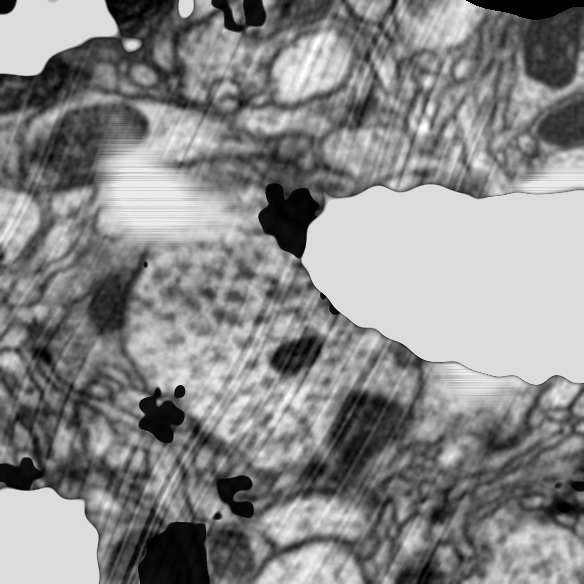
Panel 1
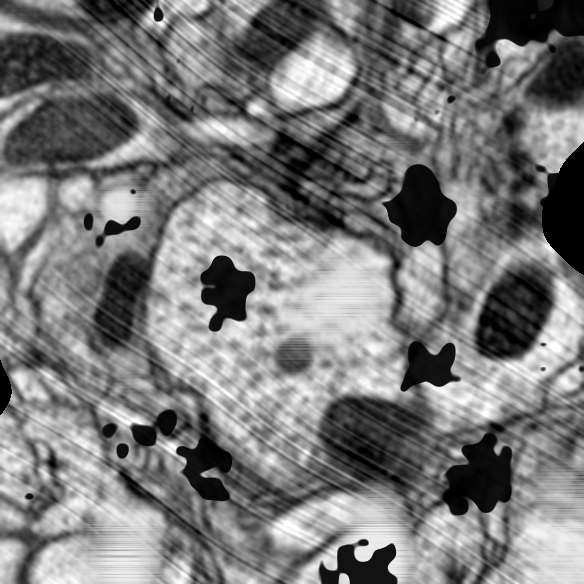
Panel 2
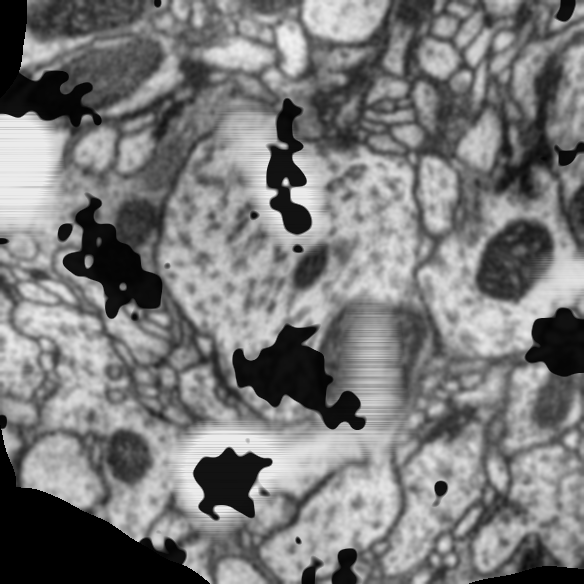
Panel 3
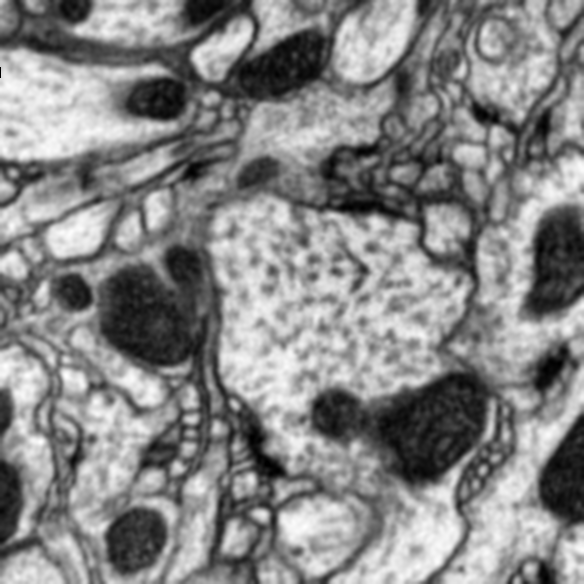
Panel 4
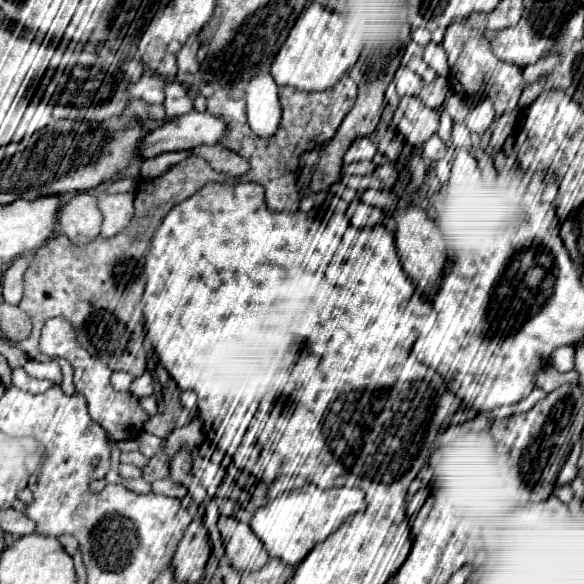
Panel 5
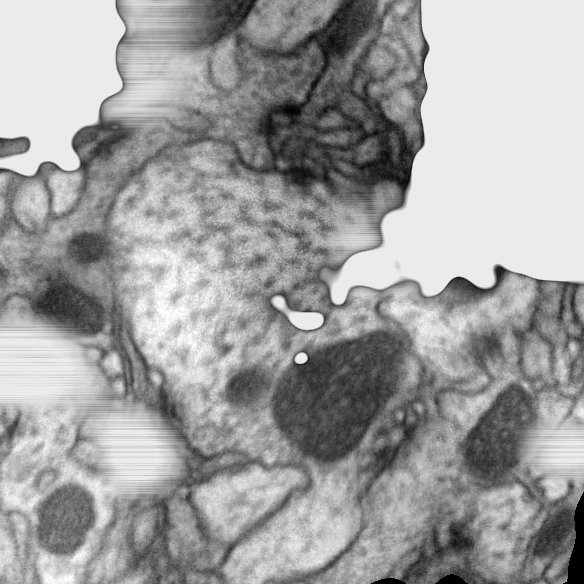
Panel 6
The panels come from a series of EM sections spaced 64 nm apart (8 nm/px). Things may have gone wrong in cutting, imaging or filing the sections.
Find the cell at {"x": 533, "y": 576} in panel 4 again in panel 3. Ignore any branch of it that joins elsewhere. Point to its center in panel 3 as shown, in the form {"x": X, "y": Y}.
{"x": 496, "y": 466}

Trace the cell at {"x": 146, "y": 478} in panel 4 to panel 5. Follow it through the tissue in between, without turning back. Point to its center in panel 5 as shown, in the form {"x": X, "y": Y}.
{"x": 128, "y": 472}

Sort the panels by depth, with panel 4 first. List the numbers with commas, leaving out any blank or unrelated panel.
4, 6, 5, 3, 2, 1

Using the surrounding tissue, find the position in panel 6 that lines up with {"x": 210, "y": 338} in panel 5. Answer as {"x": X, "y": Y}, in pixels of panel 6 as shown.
{"x": 179, "y": 315}

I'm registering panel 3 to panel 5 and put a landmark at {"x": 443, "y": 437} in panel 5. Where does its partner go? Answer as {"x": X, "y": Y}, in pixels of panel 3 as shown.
{"x": 438, "y": 380}

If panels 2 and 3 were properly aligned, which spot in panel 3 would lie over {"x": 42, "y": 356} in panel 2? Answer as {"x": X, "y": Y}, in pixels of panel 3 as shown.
{"x": 49, "y": 272}

